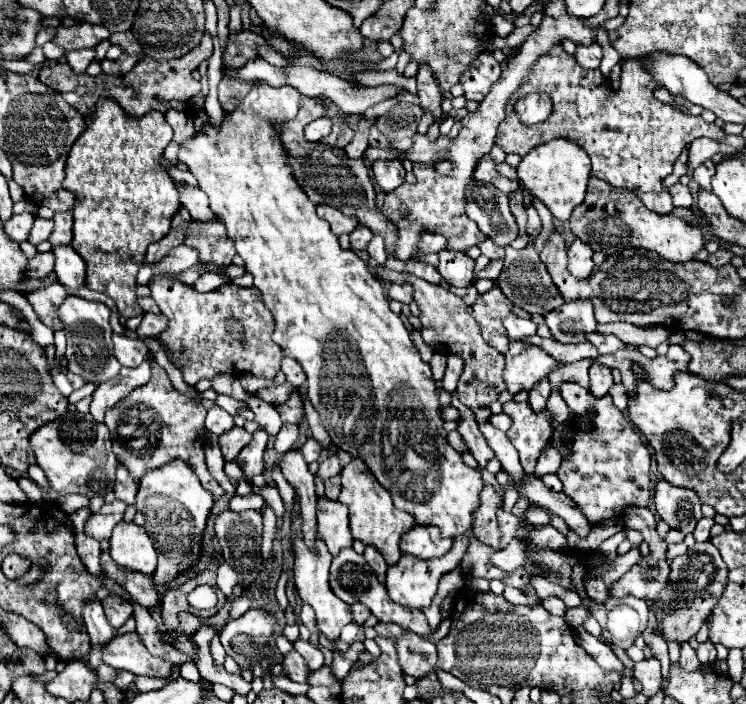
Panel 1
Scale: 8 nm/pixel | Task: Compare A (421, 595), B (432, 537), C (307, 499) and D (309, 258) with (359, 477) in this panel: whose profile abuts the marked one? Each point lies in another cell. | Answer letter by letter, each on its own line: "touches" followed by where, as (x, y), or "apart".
A: touches (397, 560)
B: touches (400, 537)
C: apart
D: touches (385, 488)

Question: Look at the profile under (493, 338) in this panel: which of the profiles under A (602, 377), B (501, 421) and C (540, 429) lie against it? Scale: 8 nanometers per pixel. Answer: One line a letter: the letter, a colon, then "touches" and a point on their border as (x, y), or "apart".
A: apart
B: apart
C: apart

